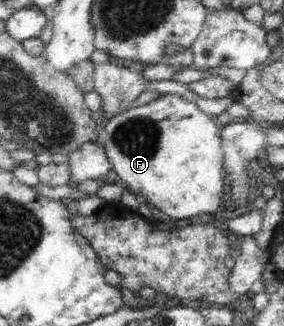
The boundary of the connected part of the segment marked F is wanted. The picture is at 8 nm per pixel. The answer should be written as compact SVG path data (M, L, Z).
M164 94L148 104L138 106L136 108L128 109L126 112L118 114L107 121L102 121L100 134L105 142L105 151L108 155L112 170L124 180L124 184L128 185L130 193L134 193L141 202L147 203L152 206L156 211L156 214L162 216L163 219L169 220L184 220L189 218L191 222L203 222L212 218L210 214L216 214L218 210L224 210L223 202L226 200L224 195L224 178L223 178L223 160L225 151L221 147L222 141L220 136L220 124L216 122L216 119L204 113L196 104L185 100L183 97L174 94Z

